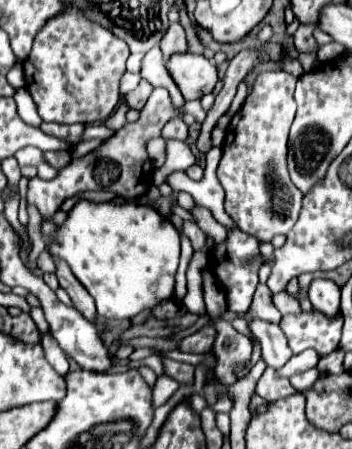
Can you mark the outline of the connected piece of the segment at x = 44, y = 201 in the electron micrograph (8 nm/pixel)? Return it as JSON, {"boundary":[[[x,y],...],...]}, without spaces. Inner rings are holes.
{"boundary":[[[161,87],[153,89],[145,107],[139,111],[139,119],[135,123],[127,123],[125,127],[121,127],[113,137],[103,141],[95,151],[87,153],[85,157],[71,159],[71,163],[59,169],[53,179],[43,181],[39,177],[33,177],[29,181],[27,201],[35,205],[43,217],[51,217],[67,197],[73,197],[81,191],[113,191],[125,199],[143,195],[147,187],[153,183],[153,165],[145,151],[145,145],[149,139],[161,135],[161,129],[167,121],[181,117],[185,111],[187,109],[179,111],[173,107],[173,101],[167,89],[161,89]]]}

